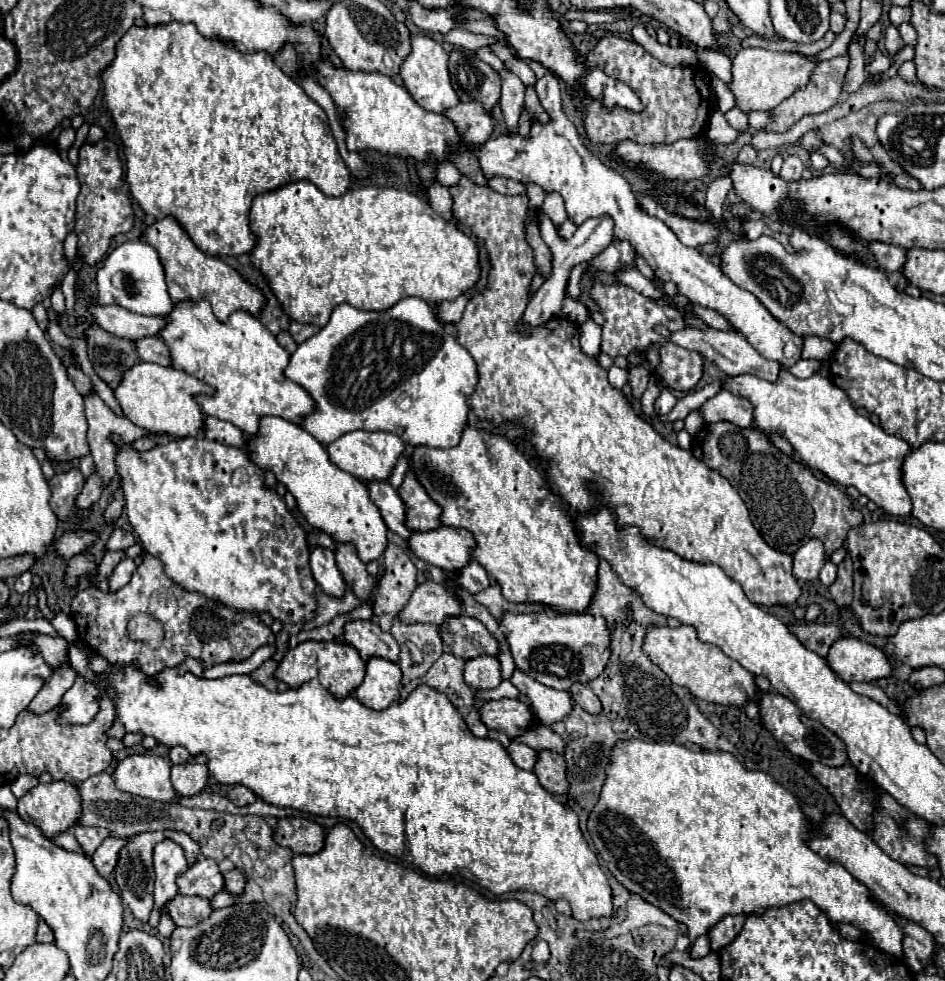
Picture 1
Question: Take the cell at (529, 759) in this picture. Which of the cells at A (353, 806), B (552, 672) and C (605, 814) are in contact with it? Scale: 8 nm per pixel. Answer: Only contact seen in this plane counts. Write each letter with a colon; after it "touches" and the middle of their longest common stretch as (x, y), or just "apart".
A: touches (515, 764)
B: apart
C: apart

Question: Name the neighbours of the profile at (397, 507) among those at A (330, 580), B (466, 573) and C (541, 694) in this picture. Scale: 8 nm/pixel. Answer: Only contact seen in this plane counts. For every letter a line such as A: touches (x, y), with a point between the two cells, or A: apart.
A: apart
B: apart
C: apart

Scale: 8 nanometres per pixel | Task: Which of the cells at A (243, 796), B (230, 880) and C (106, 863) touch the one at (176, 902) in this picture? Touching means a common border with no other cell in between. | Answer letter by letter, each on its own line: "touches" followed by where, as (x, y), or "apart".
A: apart
B: apart
C: apart

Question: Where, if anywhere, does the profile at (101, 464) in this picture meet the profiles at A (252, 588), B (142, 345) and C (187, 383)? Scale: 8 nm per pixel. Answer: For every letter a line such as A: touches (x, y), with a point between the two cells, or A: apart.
A: touches (116, 447)
B: apart
C: touches (136, 424)

